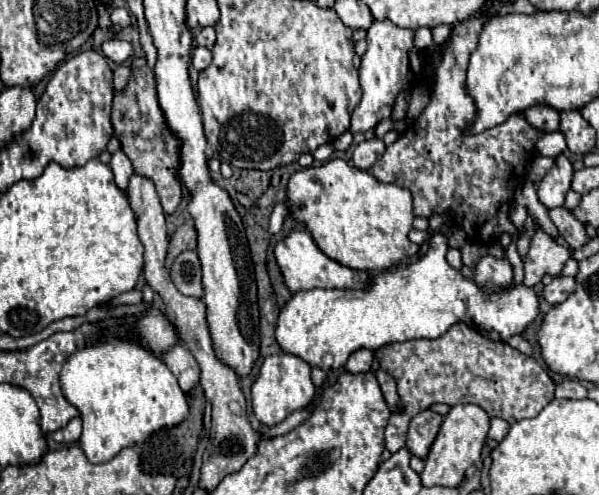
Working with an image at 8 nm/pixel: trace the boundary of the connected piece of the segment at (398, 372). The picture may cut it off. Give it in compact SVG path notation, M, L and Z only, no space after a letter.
M463 322L453 324L447 334L433 340L423 338L385 344L375 350L375 356L379 358L381 370L397 382L403 406L403 410L399 414L391 414L387 422L385 442L391 454L403 448L409 420L435 402L449 406L471 402L481 406L491 418L497 416L515 424L523 418L535 418L555 398L553 380L531 356L521 354L507 342L489 340L477 328Z

